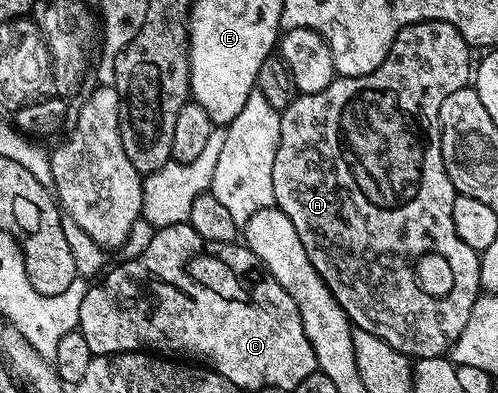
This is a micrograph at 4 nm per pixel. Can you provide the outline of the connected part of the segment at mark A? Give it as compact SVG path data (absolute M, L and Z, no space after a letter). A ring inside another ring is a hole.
M427 20L417 24L407 24L401 28L398 38L394 38L388 56L374 70L365 76L340 76L332 81L326 90L318 94L300 94L290 107L280 112L280 137L278 138L278 154L274 154L274 198L275 207L281 208L294 222L294 230L298 230L298 238L302 238L302 246L306 246L306 258L310 258L310 266L318 270L318 274L328 284L336 301L342 306L349 321L355 327L368 331L372 335L387 342L402 355L415 358L434 358L444 356L452 343L460 337L466 322L470 319L470 310L477 296L481 295L480 257L454 230L454 198L458 193L446 174L446 166L442 162L442 146L440 145L440 111L442 102L454 90L469 87L474 76L473 49L462 38L462 34L454 26L437 20ZM423 256L437 256L448 267L450 281L442 290L434 290L422 280L416 280L416 267Z

